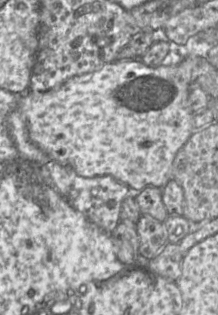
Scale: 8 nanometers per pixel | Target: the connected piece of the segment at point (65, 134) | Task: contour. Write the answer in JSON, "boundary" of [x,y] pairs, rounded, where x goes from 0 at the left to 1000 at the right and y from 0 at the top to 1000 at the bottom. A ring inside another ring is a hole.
{"boundary":[[[867,178],[812,206],[743,203],[706,216],[665,206],[642,184],[518,194],[413,232],[344,241],[239,286],[211,292],[124,289],[101,302],[83,302],[83,349],[128,397],[142,448],[188,470],[239,511],[321,527],[376,562],[509,556],[532,571],[583,587],[606,610],[638,610],[674,590],[743,597],[789,568],[789,521],[812,483],[885,422],[890,362],[872,356],[862,340],[862,302],[881,225],[885,216],[917,206],[917,184],[917,178]]]}

